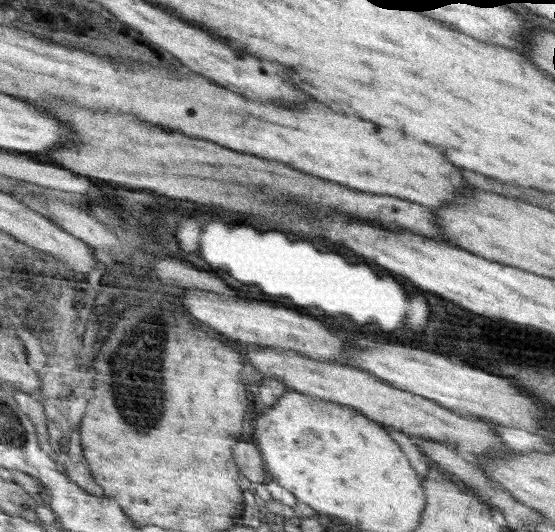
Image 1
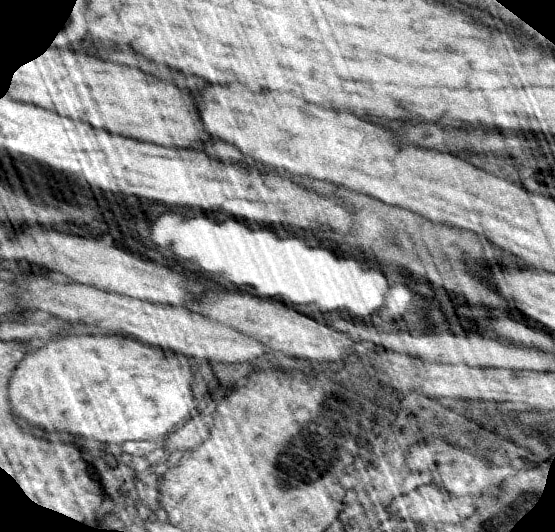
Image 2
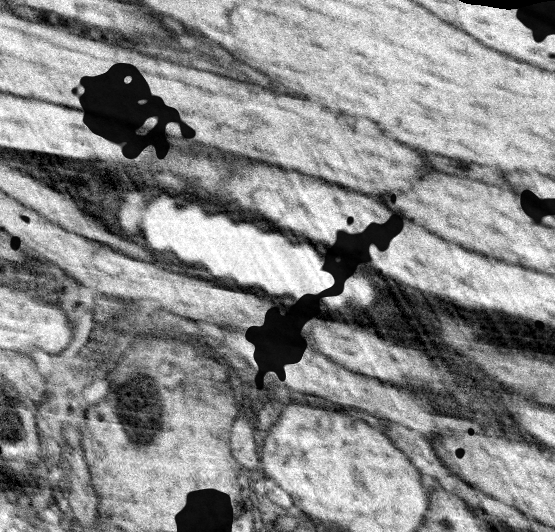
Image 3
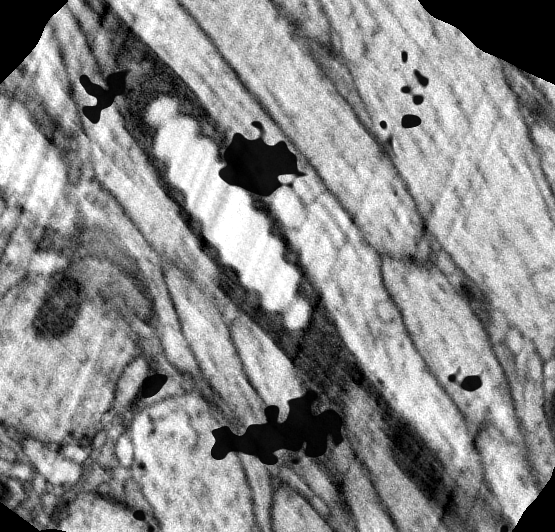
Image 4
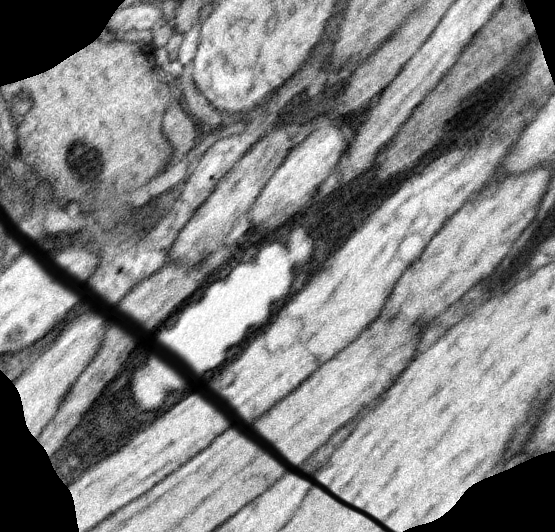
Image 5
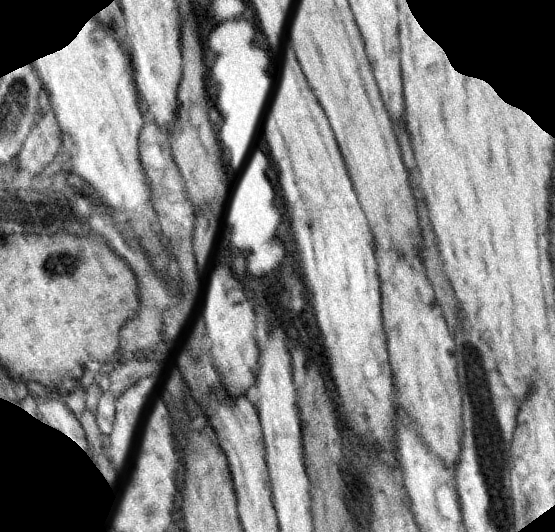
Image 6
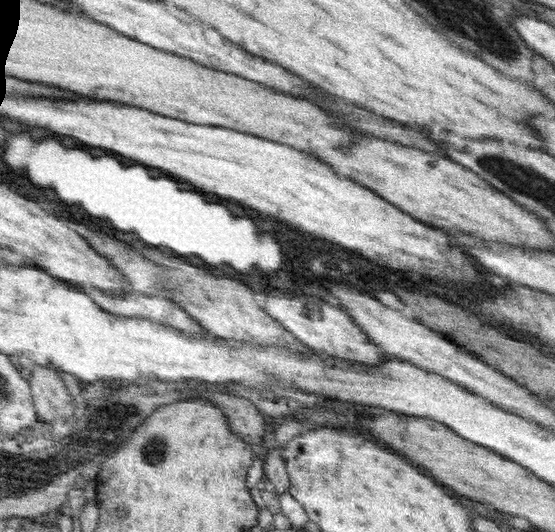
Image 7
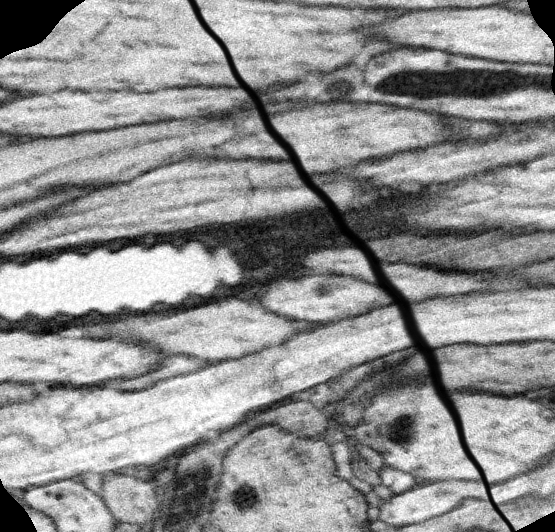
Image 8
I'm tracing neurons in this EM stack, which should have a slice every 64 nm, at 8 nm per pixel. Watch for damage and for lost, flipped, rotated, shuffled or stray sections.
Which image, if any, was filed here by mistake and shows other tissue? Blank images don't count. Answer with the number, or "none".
none

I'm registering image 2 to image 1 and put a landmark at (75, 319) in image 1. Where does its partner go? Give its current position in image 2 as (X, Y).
(407, 430)

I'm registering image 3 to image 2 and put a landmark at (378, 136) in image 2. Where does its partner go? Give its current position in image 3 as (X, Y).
(274, 101)

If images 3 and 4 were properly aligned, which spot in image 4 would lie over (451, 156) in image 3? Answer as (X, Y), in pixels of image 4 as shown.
(466, 280)

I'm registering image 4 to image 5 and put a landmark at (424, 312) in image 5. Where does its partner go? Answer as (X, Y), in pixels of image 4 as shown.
(415, 253)

